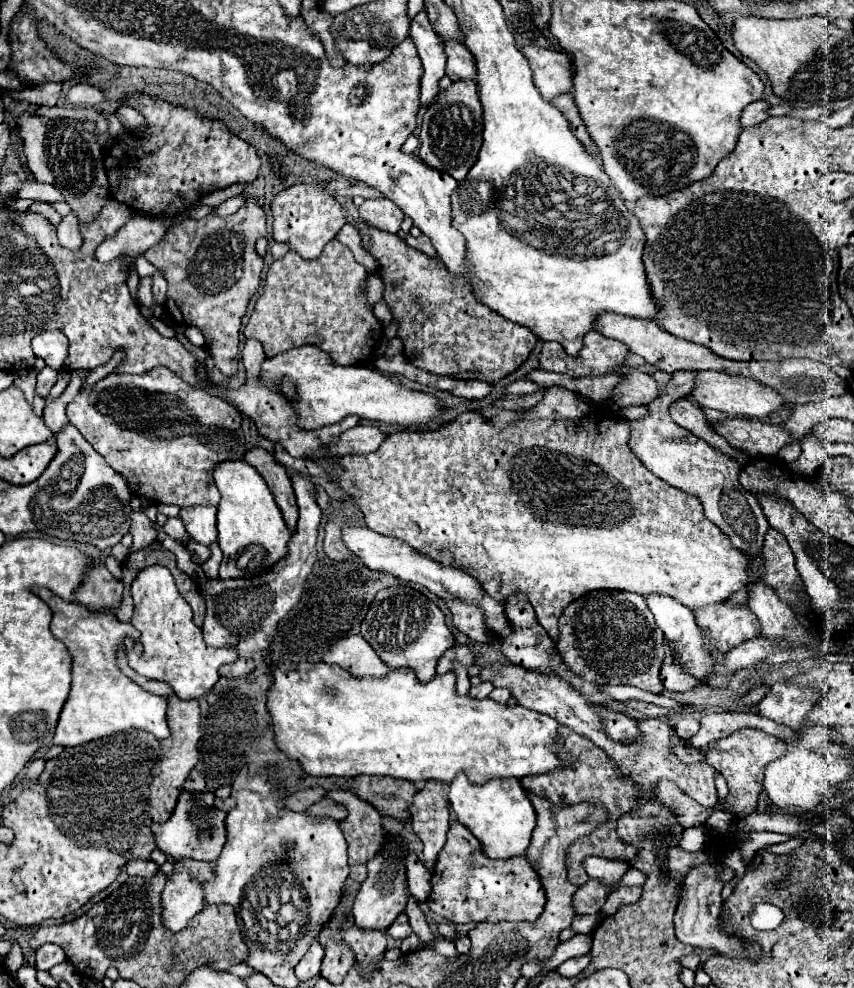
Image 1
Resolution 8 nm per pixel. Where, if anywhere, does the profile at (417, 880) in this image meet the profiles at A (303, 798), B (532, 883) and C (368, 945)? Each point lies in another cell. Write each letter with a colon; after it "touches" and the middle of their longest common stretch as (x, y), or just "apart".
A: apart
B: touches (430, 886)
C: apart

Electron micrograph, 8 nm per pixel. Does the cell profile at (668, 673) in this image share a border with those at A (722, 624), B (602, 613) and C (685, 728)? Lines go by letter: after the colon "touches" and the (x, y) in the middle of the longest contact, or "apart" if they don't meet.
A: apart
B: touches (660, 677)
C: apart

